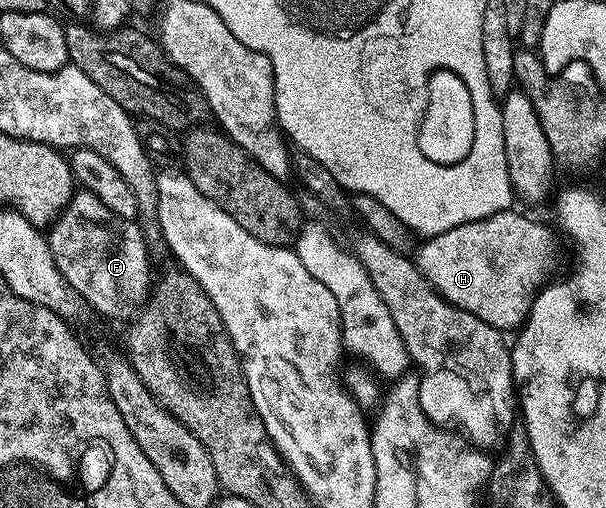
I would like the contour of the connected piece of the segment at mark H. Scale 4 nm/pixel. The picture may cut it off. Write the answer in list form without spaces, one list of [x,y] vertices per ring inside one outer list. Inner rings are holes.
[[[509,209],[494,213],[482,221],[461,224],[451,231],[425,238],[416,253],[413,252],[412,255],[417,271],[450,305],[476,315],[478,319],[503,333],[508,333],[510,329],[514,331],[521,328],[526,321],[535,295],[547,280],[546,267],[550,251],[550,235],[547,229],[515,211]]]

